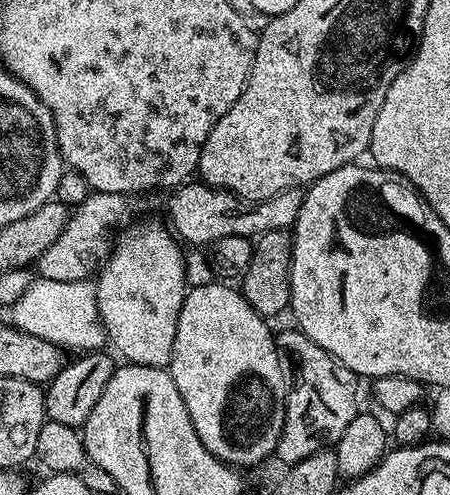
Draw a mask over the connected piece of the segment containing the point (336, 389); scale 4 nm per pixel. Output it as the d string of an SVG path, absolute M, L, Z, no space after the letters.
M300 329L292 330L281 332L278 330L275 335L278 348L283 349L288 358L289 355L293 358L291 382L288 384L285 396L283 433L279 437L275 452L276 458L281 458L285 465L303 461L303 457L311 457L311 453L316 451L332 448L339 441L339 437L343 437L347 425L351 425L351 421L359 413L359 407L357 407L358 376L354 375L351 369L347 369L347 365L343 365L335 357L331 357L331 353L327 353L327 349L315 345L315 341L311 341L311 337L307 337Z

